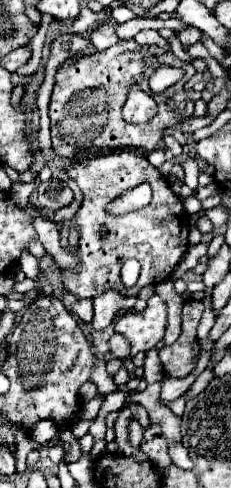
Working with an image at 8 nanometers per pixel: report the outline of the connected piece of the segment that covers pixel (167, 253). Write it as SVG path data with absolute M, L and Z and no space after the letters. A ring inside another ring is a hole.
M122 150L114 154L104 154L86 162L74 162L66 166L66 172L82 190L84 202L80 210L76 212L76 216L64 222L60 230L60 238L62 238L60 244L68 252L72 252L72 246L68 244L70 230L76 230L80 234L78 248L74 250L74 254L80 258L80 270L76 274L60 272L64 290L74 294L76 298L94 298L106 286L106 288L122 290L122 294L126 296L136 296L140 288L162 282L164 278L170 278L174 268L182 260L184 252L188 250L190 222L180 198L172 194L166 178L160 176L160 172L148 164L146 156L142 156L142 152ZM142 182L148 182L154 190L152 202L148 206L118 218L106 214L104 208L110 200L114 200L124 190L134 188ZM128 258L136 258L142 264L140 278L136 286L132 288L126 288L120 280L120 268Z

